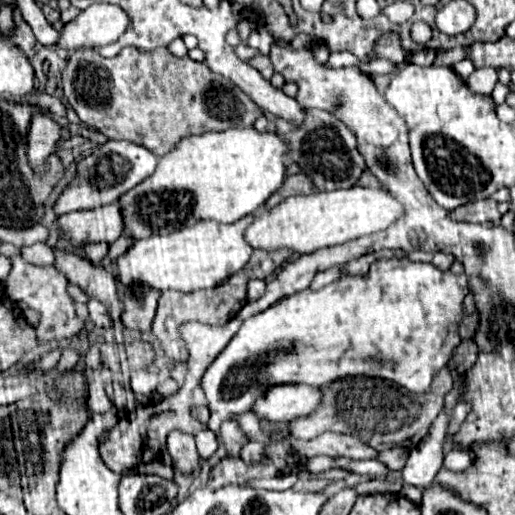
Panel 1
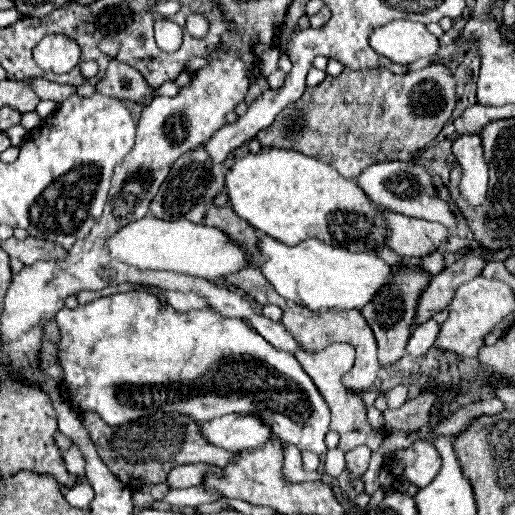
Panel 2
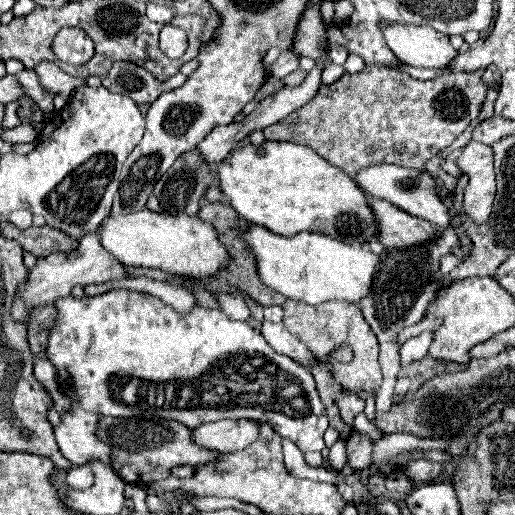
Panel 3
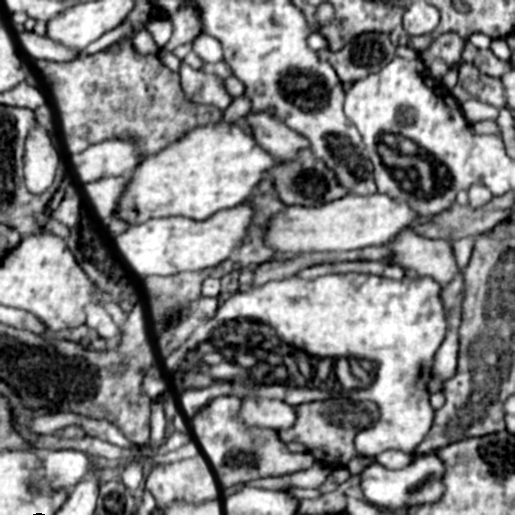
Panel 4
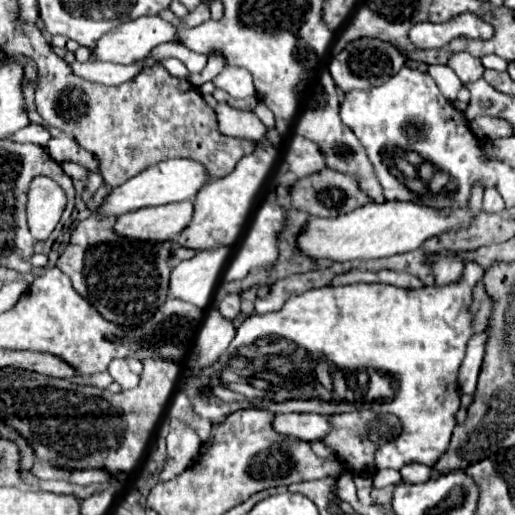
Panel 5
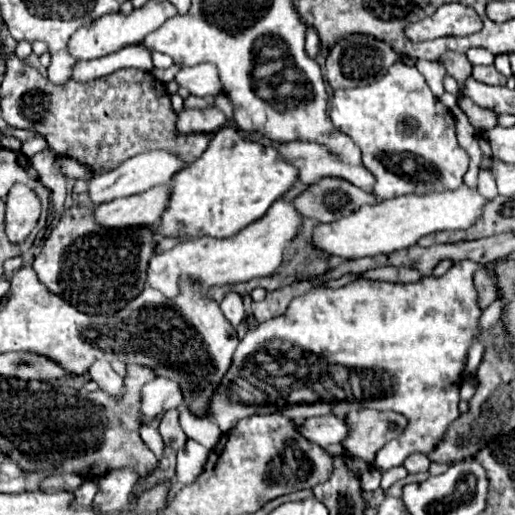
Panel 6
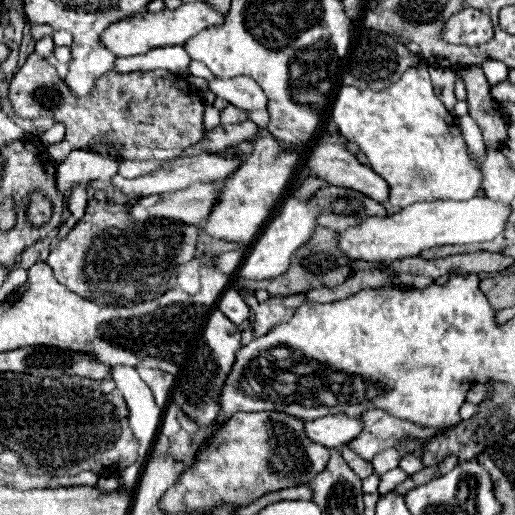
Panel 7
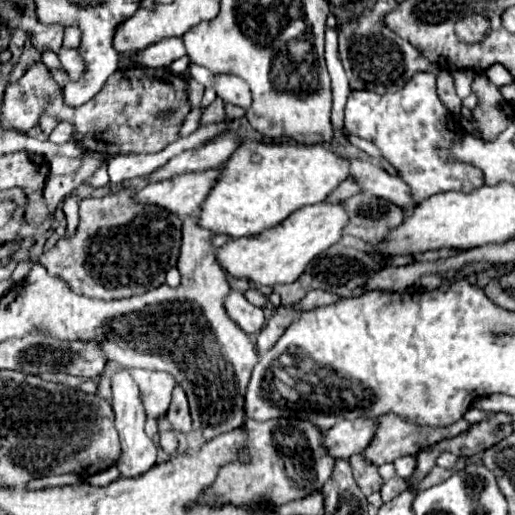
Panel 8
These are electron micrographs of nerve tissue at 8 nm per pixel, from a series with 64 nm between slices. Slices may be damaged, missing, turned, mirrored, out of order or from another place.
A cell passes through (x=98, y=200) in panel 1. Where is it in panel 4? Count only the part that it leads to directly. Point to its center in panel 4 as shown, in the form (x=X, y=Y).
(x=110, y=159)

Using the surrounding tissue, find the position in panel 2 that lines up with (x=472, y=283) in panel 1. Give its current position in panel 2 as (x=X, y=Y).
(x=54, y=322)

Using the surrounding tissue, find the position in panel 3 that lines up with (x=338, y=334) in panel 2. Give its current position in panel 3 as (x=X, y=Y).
(x=339, y=330)

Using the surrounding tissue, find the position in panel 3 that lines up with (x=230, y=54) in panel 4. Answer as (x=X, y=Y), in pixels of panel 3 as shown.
(x=266, y=76)

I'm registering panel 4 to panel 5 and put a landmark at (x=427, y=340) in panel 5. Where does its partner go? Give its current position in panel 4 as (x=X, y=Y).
(x=407, y=329)

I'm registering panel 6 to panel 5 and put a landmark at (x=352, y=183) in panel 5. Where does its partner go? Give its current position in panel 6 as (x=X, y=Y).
(x=347, y=183)

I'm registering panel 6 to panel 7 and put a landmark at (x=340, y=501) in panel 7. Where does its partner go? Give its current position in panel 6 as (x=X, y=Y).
(x=345, y=501)

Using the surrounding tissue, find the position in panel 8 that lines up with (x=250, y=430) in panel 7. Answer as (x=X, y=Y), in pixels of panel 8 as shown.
(x=262, y=440)

